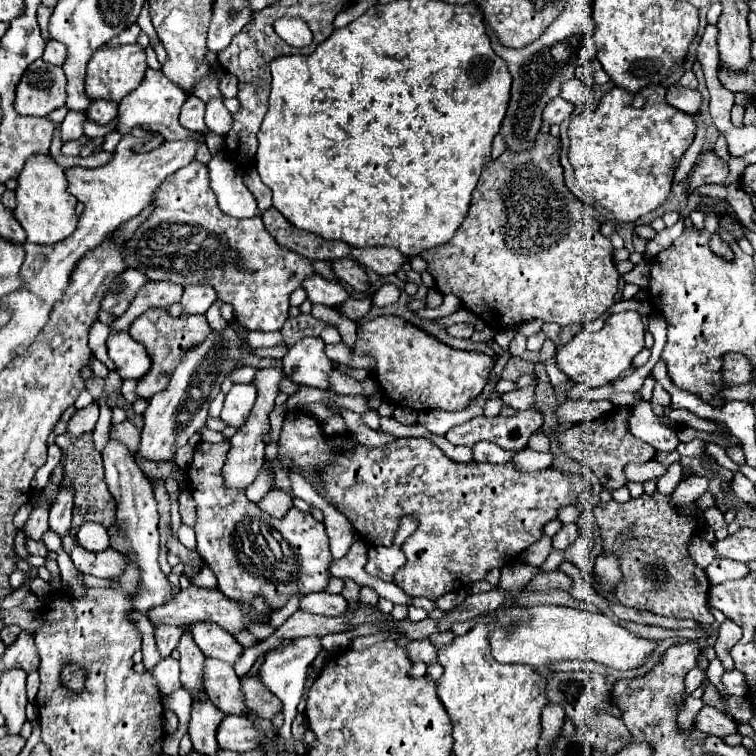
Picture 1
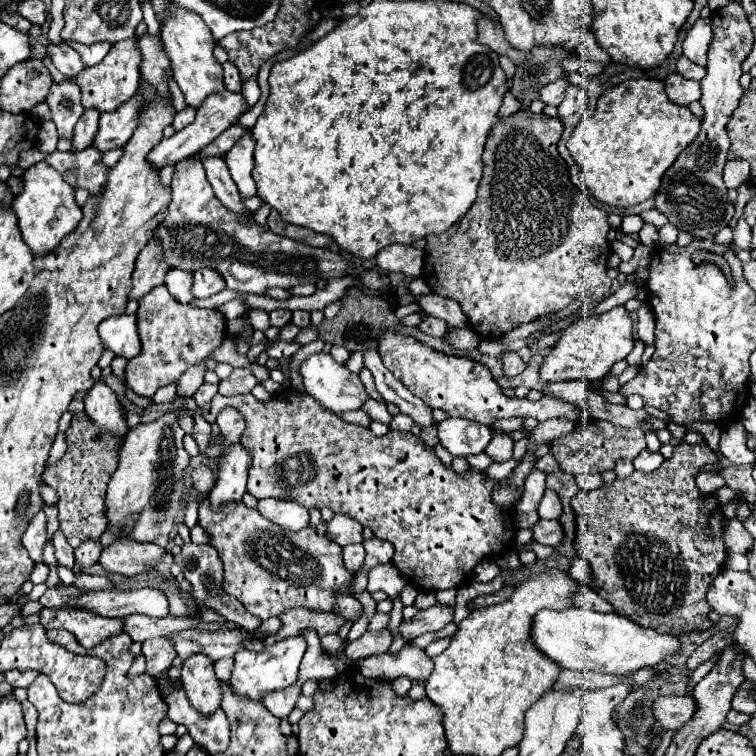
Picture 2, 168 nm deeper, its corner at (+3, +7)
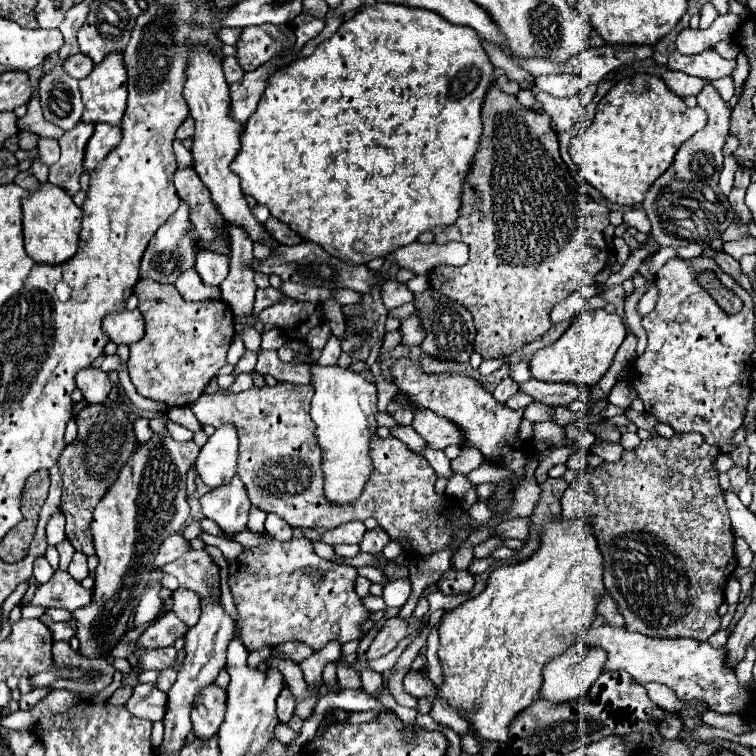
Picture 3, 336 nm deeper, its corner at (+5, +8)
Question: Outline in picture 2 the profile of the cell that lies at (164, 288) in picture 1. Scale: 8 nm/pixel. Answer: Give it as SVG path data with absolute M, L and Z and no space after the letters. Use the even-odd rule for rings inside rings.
M171 269L165 277L165 285L167 285L169 293L179 303L191 303L193 301L191 277L193 277L193 273L187 273L187 271L181 271L181 269Z

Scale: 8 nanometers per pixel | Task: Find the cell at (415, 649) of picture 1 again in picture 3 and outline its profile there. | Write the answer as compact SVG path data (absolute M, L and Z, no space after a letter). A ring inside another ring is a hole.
M423 668L409 670L405 674L403 686L405 686L405 692L409 692L411 696L415 696L415 698L427 698L431 702L431 708L433 708L433 700L435 700L437 692L435 692L435 686L433 686L431 678L425 674Z

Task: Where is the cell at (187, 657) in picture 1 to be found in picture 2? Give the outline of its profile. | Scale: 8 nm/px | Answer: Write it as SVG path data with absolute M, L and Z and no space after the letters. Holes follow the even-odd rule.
M193 653L191 657L187 657L181 683L191 705L201 715L207 717L209 713L215 713L215 709L221 707L223 695L219 689L219 679L213 673L211 657L203 653Z

